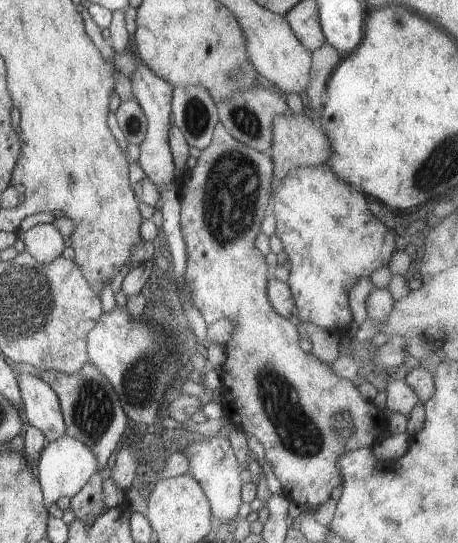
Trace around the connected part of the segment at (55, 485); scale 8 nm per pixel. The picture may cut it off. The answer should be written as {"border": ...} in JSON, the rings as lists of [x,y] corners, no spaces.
{"border":[[[64,435],[55,441],[47,442],[38,454],[34,470],[45,506],[56,502],[62,496],[71,498],[76,495],[96,470],[97,465],[95,465],[93,453],[78,440]]]}

